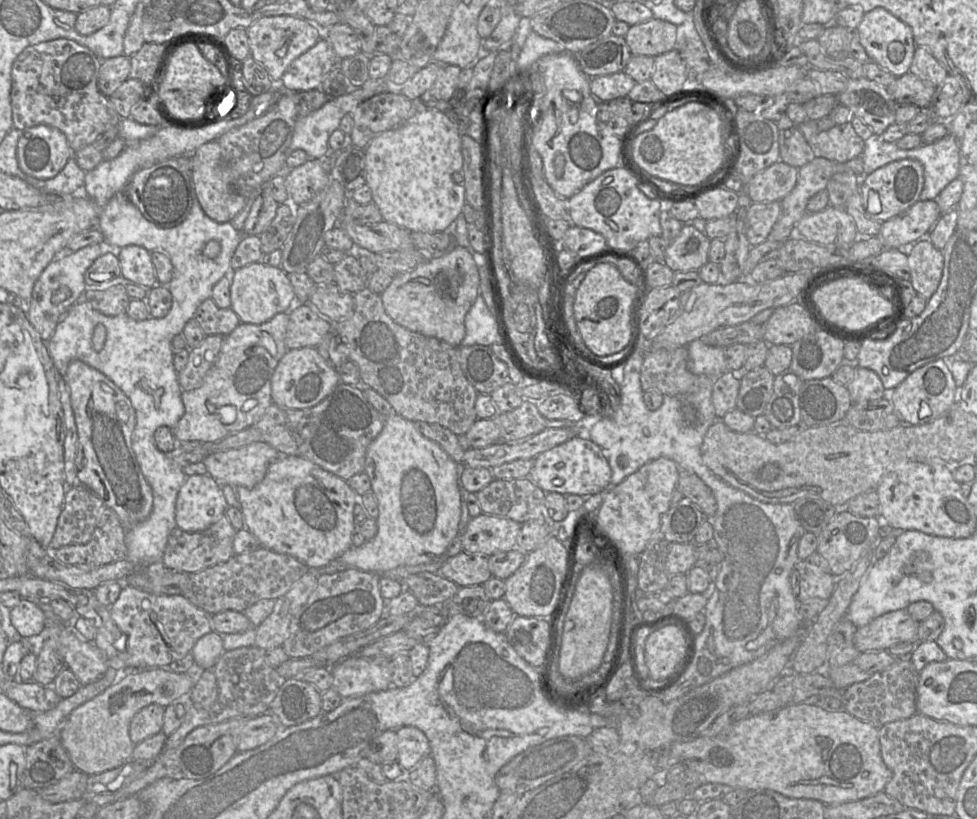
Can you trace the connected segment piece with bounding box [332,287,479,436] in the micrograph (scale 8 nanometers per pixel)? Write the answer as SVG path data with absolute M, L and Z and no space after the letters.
M367 287L353 298L352 316L332 323L332 329L346 346L349 360L358 366L361 386L374 389L407 420L439 424L457 436L465 435L478 419L475 402L479 393L461 369L458 347L400 326L386 313L380 294Z

